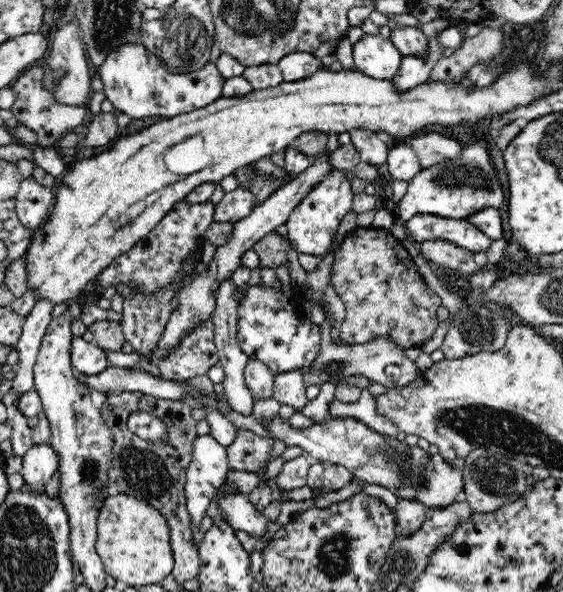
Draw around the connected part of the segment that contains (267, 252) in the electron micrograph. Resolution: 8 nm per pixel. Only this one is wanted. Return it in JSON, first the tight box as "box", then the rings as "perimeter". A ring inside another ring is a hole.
{"box":[251,231,299,270],"perimeter":[[[273,231],[252,244],[251,250],[258,255],[262,267],[276,270],[283,266],[289,270],[291,263],[287,258],[287,253],[291,249],[297,254],[299,253],[288,236],[285,238],[277,231]]]}

